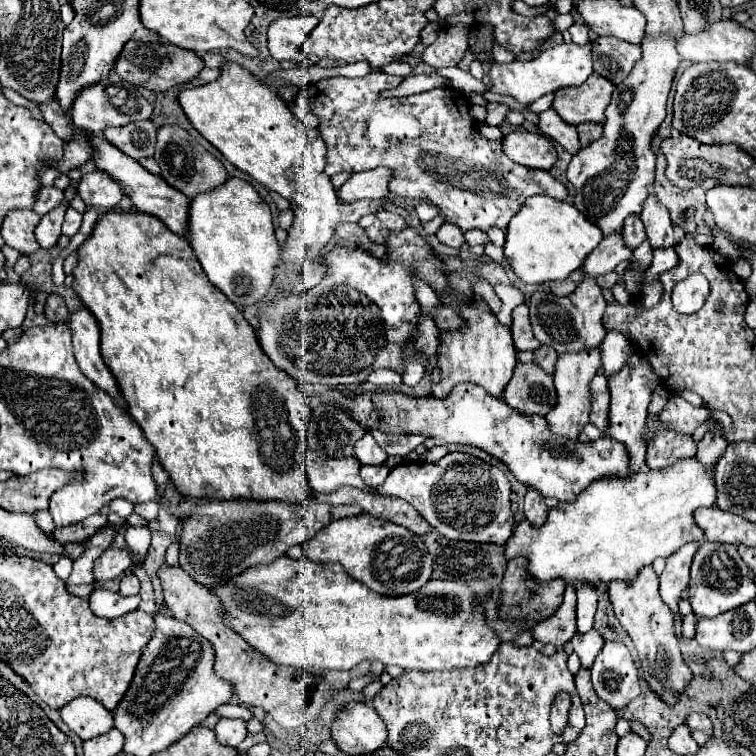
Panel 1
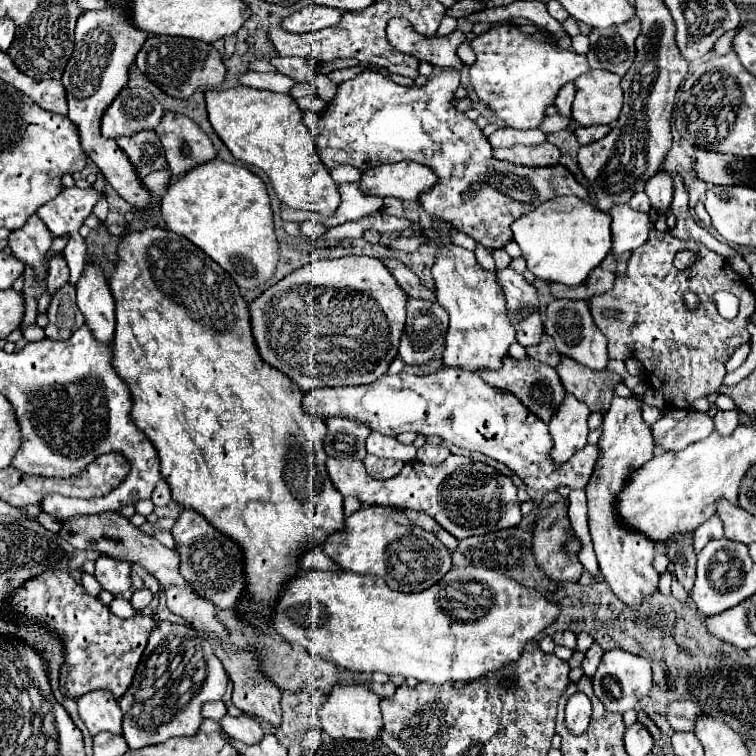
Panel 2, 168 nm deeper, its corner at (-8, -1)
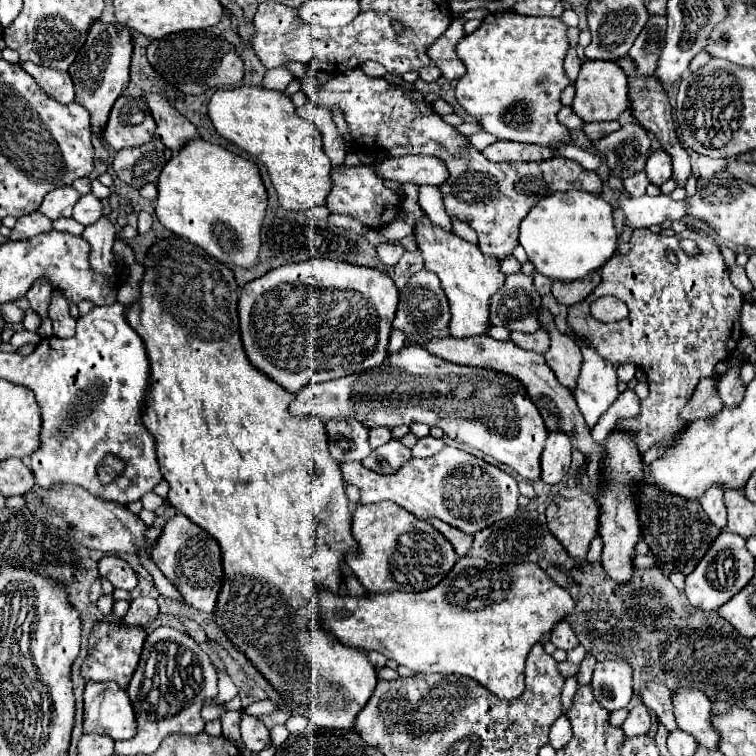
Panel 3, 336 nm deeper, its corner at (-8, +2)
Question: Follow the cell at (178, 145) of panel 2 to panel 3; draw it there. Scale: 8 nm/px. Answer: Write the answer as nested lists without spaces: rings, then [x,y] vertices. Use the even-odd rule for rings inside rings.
[[[149,94],[145,96],[151,116],[157,124],[155,138],[161,140],[169,150],[179,152],[187,142],[201,138],[195,124],[191,124],[185,116],[181,116],[163,96],[159,94]]]

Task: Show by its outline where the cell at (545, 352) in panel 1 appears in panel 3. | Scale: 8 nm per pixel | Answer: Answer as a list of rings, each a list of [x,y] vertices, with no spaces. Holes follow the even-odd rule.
[[[539,328],[533,334],[523,334],[523,332],[511,332],[511,342],[515,342],[519,348],[533,350],[539,354],[545,354],[549,348],[549,332]]]

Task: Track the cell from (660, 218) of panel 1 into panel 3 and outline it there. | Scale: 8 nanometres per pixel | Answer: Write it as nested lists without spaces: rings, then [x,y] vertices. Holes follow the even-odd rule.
[[[665,150],[651,152],[651,156],[647,160],[647,166],[645,166],[645,174],[647,174],[651,184],[655,184],[655,186],[665,184],[673,174],[671,172],[671,156]]]

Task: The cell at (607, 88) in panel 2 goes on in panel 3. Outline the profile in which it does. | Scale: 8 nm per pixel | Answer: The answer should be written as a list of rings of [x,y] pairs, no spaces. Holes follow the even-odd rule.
[[[587,60],[581,64],[581,72],[575,80],[575,100],[571,108],[583,122],[617,120],[627,110],[627,104],[629,104],[627,76],[623,68],[619,68],[619,64],[607,60]]]

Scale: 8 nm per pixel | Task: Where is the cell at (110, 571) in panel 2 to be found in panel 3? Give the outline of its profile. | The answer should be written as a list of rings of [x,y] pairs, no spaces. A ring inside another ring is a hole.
[[[103,556],[99,560],[99,574],[103,578],[107,578],[113,584],[113,588],[123,588],[123,590],[131,592],[137,586],[135,572],[119,556]]]

